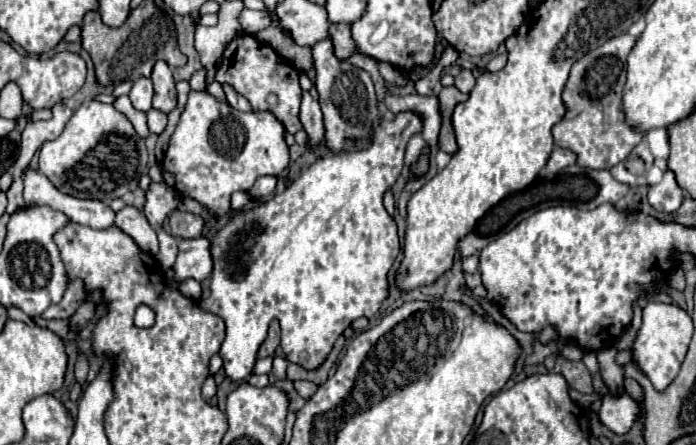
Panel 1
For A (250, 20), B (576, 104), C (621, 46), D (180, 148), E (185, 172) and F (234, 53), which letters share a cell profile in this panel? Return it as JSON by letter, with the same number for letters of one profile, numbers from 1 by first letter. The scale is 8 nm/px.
{"A":1,"B":2,"C":2,"D":3,"E":3,"F":4}

